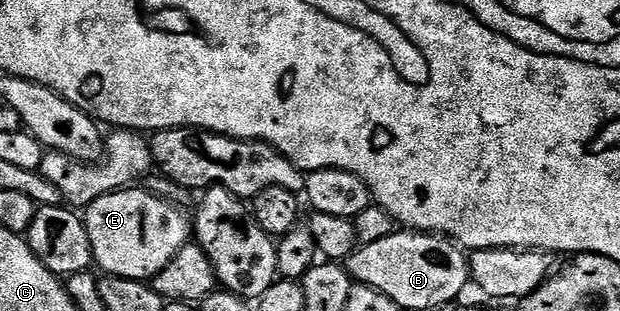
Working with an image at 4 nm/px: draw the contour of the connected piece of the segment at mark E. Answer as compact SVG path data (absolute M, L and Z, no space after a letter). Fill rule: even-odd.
M144 187L107 193L83 210L86 235L90 235L92 259L97 270L109 277L147 282L172 262L174 255L190 241L190 217L171 201L155 197ZM140 188L140 189L136 189Z

